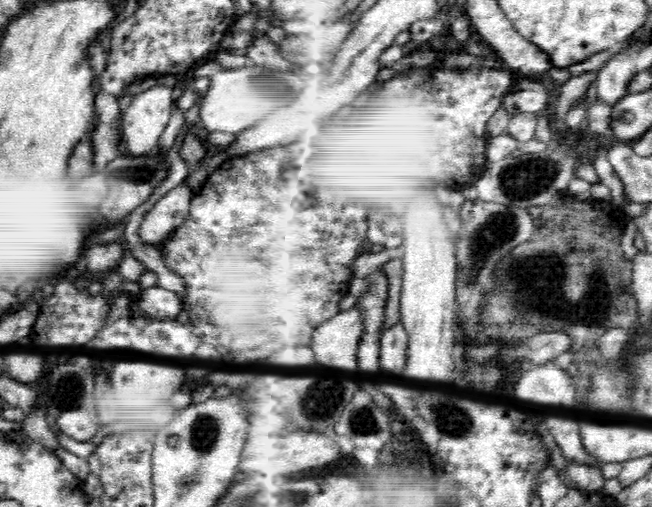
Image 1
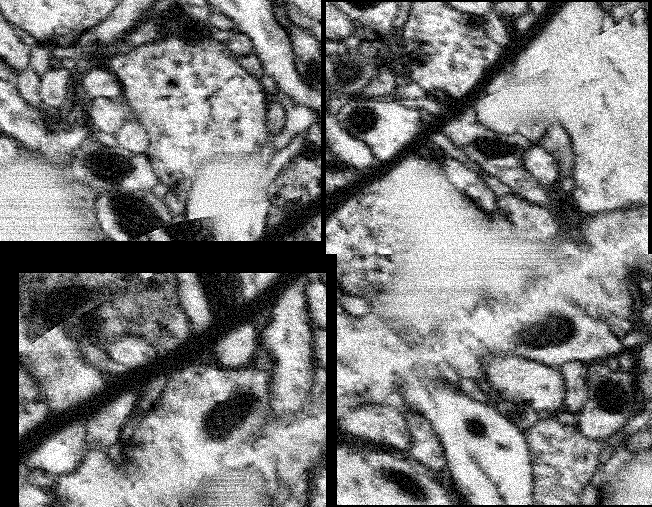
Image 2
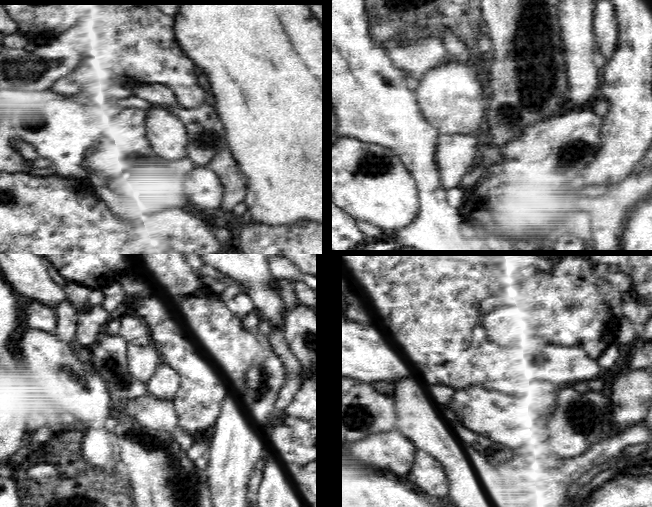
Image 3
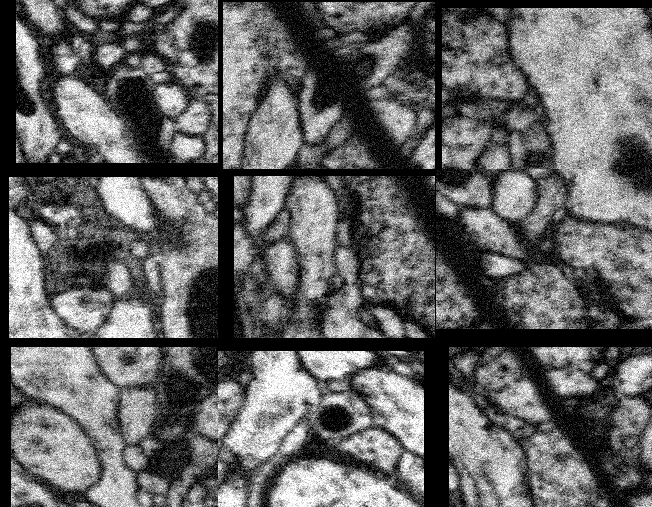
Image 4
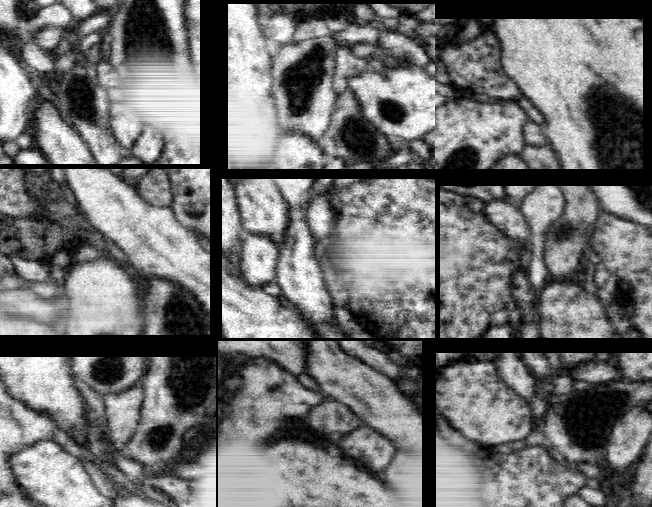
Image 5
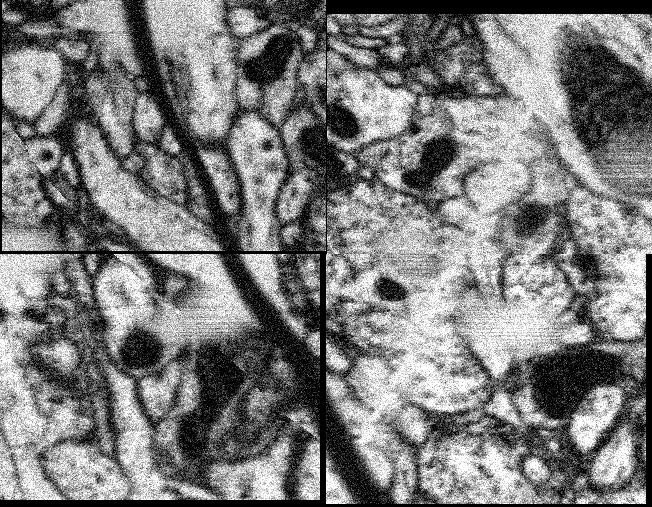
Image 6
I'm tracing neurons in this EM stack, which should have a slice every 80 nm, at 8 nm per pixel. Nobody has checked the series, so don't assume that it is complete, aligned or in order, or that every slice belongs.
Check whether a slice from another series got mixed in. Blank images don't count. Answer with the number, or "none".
none

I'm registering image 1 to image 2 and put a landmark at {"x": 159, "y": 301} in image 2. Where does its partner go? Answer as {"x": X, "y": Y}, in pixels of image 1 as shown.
{"x": 529, "y": 289}

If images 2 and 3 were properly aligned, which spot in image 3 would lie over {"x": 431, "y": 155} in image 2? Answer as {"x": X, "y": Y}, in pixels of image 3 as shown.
{"x": 99, "y": 193}

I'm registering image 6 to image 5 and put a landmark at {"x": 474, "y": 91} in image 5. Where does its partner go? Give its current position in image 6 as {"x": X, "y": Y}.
{"x": 452, "y": 89}

